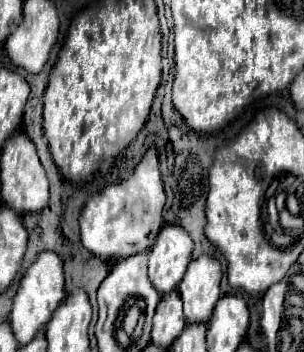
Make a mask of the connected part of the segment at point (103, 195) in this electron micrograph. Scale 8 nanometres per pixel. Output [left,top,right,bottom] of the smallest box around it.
[79,145,165,259]

